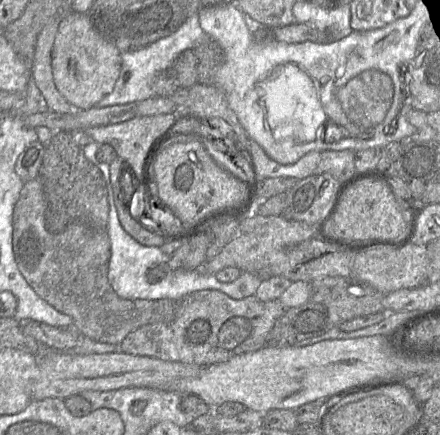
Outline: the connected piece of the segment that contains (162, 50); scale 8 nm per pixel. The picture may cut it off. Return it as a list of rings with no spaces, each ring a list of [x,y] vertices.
[[[199,13],[189,17],[173,34],[156,42],[134,50],[121,53],[121,70],[111,93],[102,98],[94,107],[106,107],[130,102],[140,102],[155,95],[153,79],[155,75],[172,66],[173,61],[183,51],[193,49],[196,42],[209,37],[201,28]]]

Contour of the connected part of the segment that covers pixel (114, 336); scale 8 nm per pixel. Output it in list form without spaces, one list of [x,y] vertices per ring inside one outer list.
[[[40,177],[28,180],[24,182],[20,191],[19,198],[15,203],[13,211],[13,252],[15,260],[20,273],[23,275],[27,283],[33,288],[33,290],[50,305],[52,305],[58,311],[70,316],[73,320],[73,327],[75,327],[80,334],[89,337],[95,341],[107,344],[113,344],[119,346],[125,337],[136,330],[137,328],[146,324],[152,323],[171,323],[179,317],[179,308],[181,298],[177,299],[159,299],[159,300],[146,300],[146,299],[124,299],[117,295],[113,290],[108,280],[108,267],[110,260],[110,239],[106,229],[92,227],[83,222],[71,222],[62,232],[52,233],[50,232],[45,223],[45,196],[43,185]]]

